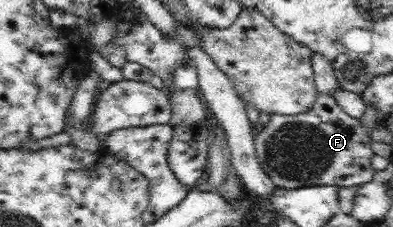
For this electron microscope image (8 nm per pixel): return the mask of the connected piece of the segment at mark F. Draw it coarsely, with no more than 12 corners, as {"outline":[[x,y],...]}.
{"outline":[[328,93],[270,114],[257,158],[277,187],[362,187],[372,137]]}

